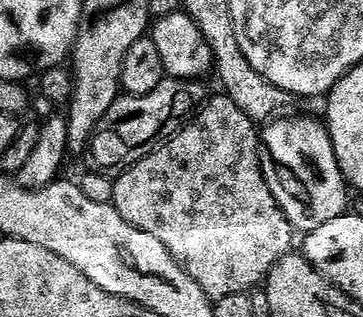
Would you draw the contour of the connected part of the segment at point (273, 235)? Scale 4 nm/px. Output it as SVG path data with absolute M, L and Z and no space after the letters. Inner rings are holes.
M226 95L208 96L206 105L200 108L197 116L175 137L170 137L163 146L155 149L148 157L141 159L133 167L129 167L123 173L114 178L115 190L111 196L110 204L114 205L121 219L157 239L157 243L163 243L167 250L175 256L175 260L182 265L191 278L205 291L205 295L212 299L218 299L225 295L237 295L238 293L250 294L258 290L267 280L267 276L273 271L279 260L292 252L291 236L293 230L289 219L281 211L277 199L273 199L273 191L269 191L269 183L263 174L263 157L261 156L261 133L251 122L252 114L246 109L237 107L233 99Z

